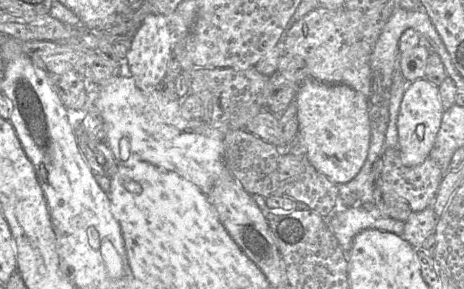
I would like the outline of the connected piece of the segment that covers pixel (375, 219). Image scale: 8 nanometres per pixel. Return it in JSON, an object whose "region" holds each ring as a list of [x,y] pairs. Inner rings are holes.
{"region":[[[374,205],[337,207],[335,212],[326,219],[346,253],[350,250],[354,237],[362,230],[374,228],[402,237],[405,226],[405,221],[395,220],[382,214]]]}

